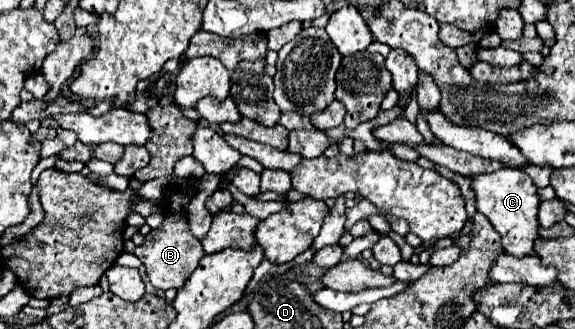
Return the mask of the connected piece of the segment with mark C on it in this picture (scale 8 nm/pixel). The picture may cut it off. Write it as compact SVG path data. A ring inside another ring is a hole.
M501 168L493 174L471 176L471 190L475 192L477 212L481 212L489 218L495 232L501 236L503 250L517 258L533 252L533 242L539 236L537 234L539 196L537 196L537 188L533 186L531 178L519 168Z

